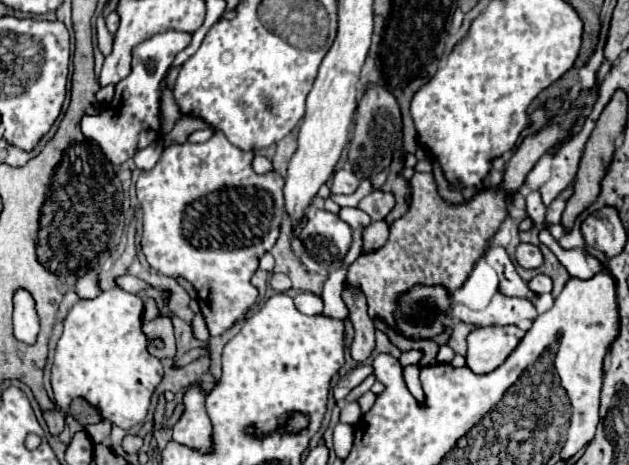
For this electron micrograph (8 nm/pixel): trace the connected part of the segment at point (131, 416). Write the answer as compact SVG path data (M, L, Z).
M107 290L95 300L79 300L69 310L51 370L51 384L61 410L67 410L71 400L79 396L125 430L145 420L151 396L163 380L163 366L159 358L147 352L141 324L143 300L123 290Z

